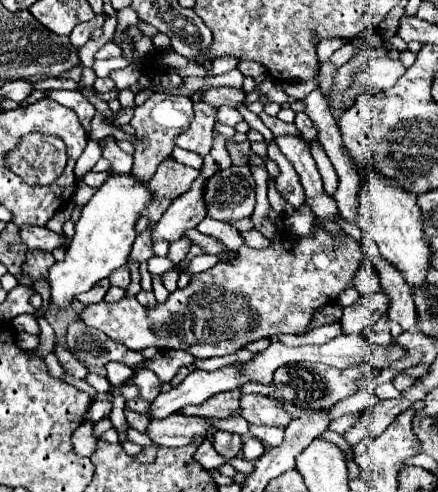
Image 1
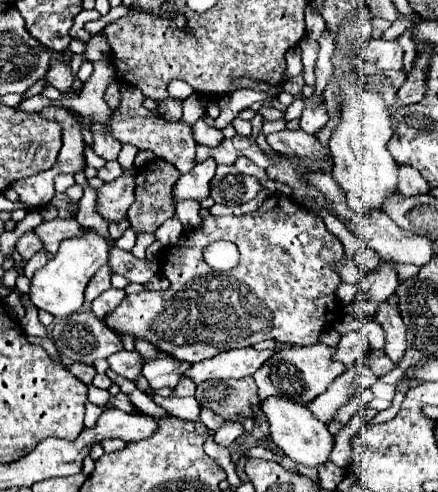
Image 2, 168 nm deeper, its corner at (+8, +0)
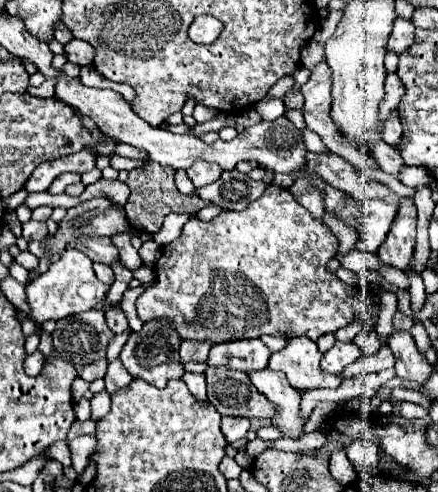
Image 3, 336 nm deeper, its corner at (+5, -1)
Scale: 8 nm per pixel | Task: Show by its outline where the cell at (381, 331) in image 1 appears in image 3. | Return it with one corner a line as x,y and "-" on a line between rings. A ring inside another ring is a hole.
351,341
351,343
335,343
327,353
323,353
323,359
321,359
321,367
323,371
327,373
339,373
343,371
349,363
357,361
361,357
361,351
359,347

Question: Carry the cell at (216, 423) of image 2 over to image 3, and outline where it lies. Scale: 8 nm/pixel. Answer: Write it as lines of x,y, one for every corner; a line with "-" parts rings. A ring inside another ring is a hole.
185,371
183,373
183,381
185,385
189,387
189,391
203,403
207,397
205,397
205,375
203,373
189,373

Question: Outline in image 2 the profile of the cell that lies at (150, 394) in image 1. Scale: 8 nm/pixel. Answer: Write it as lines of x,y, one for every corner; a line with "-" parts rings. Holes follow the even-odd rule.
166,356
154,362
146,362
142,368
142,376
148,380
148,384
154,390
160,390
166,386
174,388
188,368
190,368
190,362
182,362
172,356

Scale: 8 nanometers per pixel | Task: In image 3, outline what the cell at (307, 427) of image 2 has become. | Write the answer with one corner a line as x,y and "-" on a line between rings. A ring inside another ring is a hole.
269,367
251,371
247,373
249,381
269,399
277,405
277,415
273,417
273,423
279,425
291,439
301,437
303,421
299,417
299,403
301,403
301,393
295,391
285,375
281,371
273,371

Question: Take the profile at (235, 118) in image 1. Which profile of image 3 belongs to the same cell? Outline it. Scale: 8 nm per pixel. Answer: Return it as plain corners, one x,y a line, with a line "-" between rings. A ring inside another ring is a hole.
197,105
197,107
195,107
195,111
193,111
193,117
195,117
195,121
197,121
197,123
209,121
209,119
213,119
215,115
217,115
217,111
215,111
215,109
211,109
211,107
203,107
203,105

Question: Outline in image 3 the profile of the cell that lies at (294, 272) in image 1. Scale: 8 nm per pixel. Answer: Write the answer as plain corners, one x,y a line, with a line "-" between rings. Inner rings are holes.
267,185
263,197
251,203
245,211
221,211
207,223
191,219
181,235
163,247
163,255
155,265
155,285
137,299
137,313
141,321
153,321
159,317
171,319
183,339
209,339
211,343
223,343
287,331
289,337
307,335
311,341
317,341
321,335
335,333
353,323
363,311
363,319
379,315
379,309
365,297
361,287
343,283
327,269
327,263
335,255
337,237
333,231
299,205
289,189

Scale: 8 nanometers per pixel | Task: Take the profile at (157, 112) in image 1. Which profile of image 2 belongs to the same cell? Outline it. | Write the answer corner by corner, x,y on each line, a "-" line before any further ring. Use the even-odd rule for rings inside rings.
136,166
132,170
126,170
116,180
104,184
98,190
98,212
108,222
118,222
126,218
126,210
134,202
134,188
136,188

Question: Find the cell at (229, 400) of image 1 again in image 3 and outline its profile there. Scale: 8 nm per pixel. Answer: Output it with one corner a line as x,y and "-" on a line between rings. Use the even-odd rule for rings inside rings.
207,367
207,399
221,415
237,415
247,419
275,417
275,405
265,399
243,371
229,367

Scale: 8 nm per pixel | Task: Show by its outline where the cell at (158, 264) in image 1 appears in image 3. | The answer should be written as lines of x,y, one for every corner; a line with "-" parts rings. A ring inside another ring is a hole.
79,249
63,251
59,261
51,263
49,269
41,277
37,277
35,281
31,281
25,287
25,299
31,307
31,313
27,317
33,323
41,325
49,319
57,321
57,319
63,319
69,315
81,313
81,311
89,311
89,309
95,309
97,305
101,305
109,287
105,283
99,283
91,265
93,265
93,261
87,255
83,255
83,251
79,251

